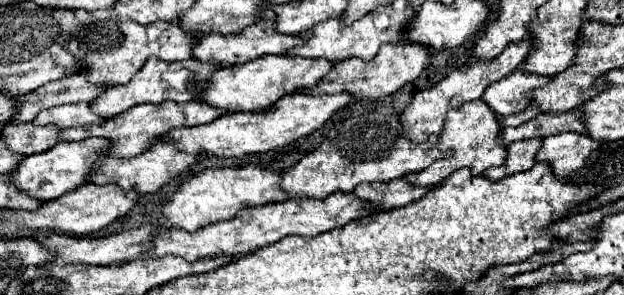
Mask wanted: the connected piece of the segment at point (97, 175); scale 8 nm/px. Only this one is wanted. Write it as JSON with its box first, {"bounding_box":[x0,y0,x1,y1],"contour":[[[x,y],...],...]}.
{"bounding_box":[89,142,199,194],"contour":[[[157,142],[155,146],[151,146],[147,152],[141,152],[139,156],[133,158],[111,158],[111,156],[99,156],[93,172],[89,176],[89,182],[103,186],[103,184],[115,184],[119,186],[123,192],[135,190],[139,194],[151,194],[157,192],[163,184],[167,184],[171,178],[179,176],[181,172],[189,170],[195,162],[199,160],[199,156],[187,156],[183,152],[179,152],[173,144],[169,142]]]}

